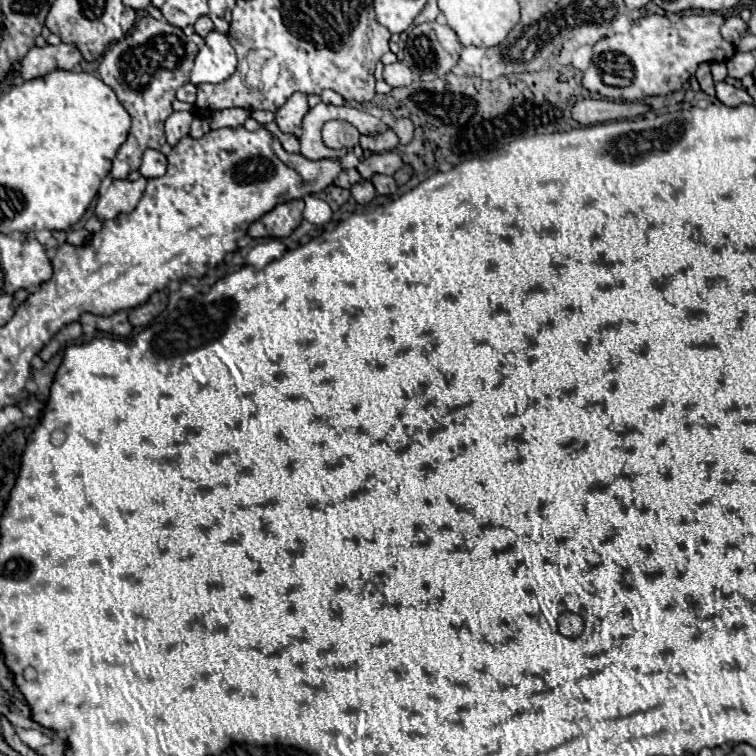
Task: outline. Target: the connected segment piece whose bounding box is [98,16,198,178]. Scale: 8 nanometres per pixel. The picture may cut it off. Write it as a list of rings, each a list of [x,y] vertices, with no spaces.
[[[152,16],[140,18],[140,22],[122,40],[108,48],[98,66],[98,74],[116,92],[120,104],[132,116],[128,140],[120,146],[112,162],[112,178],[128,178],[132,170],[140,168],[144,150],[160,150],[166,144],[164,122],[174,112],[172,102],[176,100],[176,90],[190,80],[196,54],[198,44],[194,38],[188,38],[180,28],[166,20],[156,20]]]

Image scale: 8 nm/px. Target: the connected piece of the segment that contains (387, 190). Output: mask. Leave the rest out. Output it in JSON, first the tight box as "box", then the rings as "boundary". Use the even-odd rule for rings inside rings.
{"box":[370,174,396,196],"boundary":[[[374,174],[370,178],[370,182],[374,184],[376,192],[378,194],[384,194],[384,196],[392,196],[396,192],[396,182],[392,176],[384,176],[384,174]]]}

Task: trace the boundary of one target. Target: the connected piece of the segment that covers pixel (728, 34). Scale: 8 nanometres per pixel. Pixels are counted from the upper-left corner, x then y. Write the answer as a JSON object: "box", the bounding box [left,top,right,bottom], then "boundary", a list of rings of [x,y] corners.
{"box":[720,16,746,46],"boundary":[[[728,16],[720,28],[720,34],[724,40],[732,42],[734,46],[738,46],[738,40],[742,34],[746,34],[746,22],[740,16]]]}

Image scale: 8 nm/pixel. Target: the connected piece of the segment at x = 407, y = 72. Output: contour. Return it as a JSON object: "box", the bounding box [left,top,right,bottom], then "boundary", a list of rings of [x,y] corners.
{"box":[384,62,412,86],"boundary":[[[404,62],[384,66],[384,80],[390,86],[408,86],[412,84],[412,70]]]}

